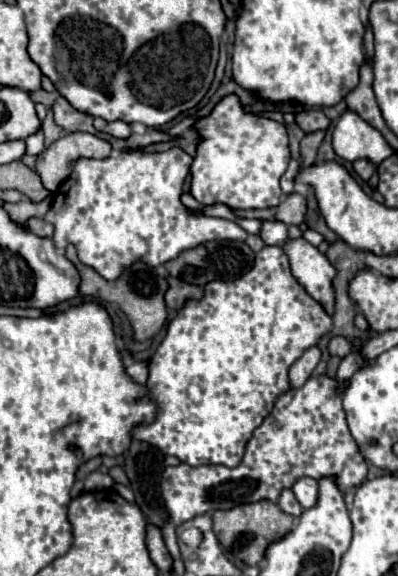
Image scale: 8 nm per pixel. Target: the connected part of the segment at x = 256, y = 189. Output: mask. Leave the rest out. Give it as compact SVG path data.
M232 94L222 98L210 116L196 122L202 134L194 162L190 194L202 204L222 202L236 210L278 206L284 198L280 176L288 168L288 132L284 124L270 118L258 118L242 110L240 100Z

